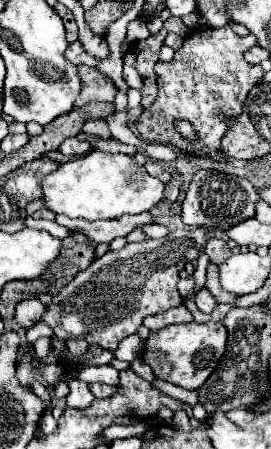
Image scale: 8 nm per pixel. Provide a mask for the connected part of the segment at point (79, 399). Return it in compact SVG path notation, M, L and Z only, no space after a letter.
M71 379L69 381L69 387L71 387L71 393L65 397L65 405L69 409L87 409L91 403L93 403L93 393L89 391L89 385L87 383L81 383L79 379Z

